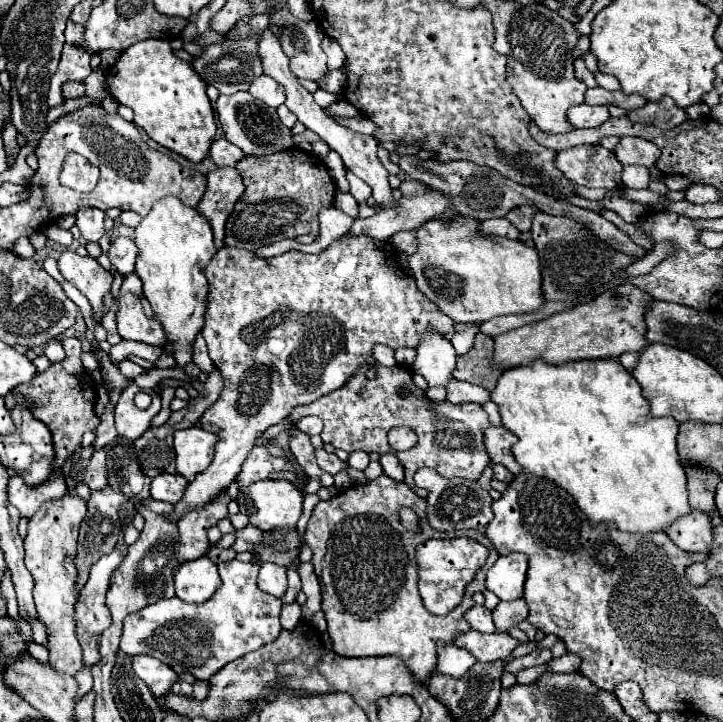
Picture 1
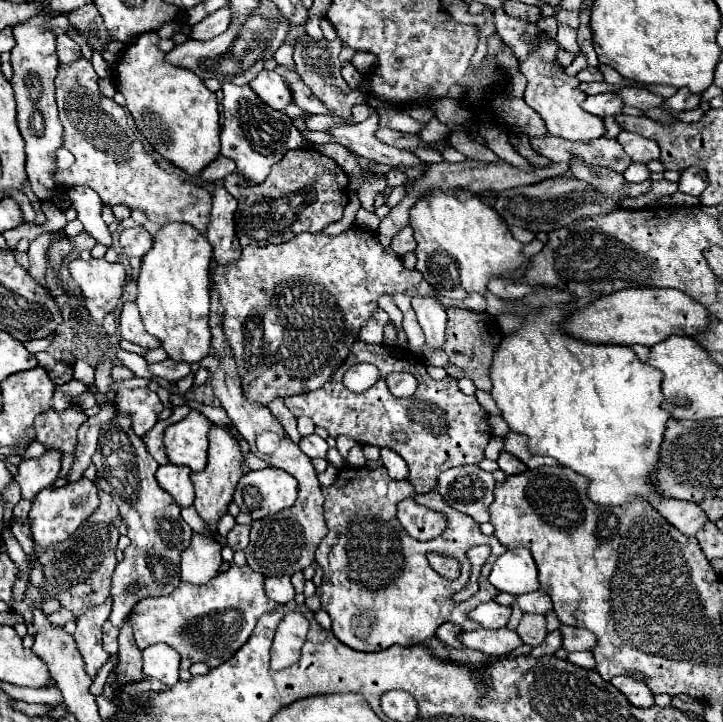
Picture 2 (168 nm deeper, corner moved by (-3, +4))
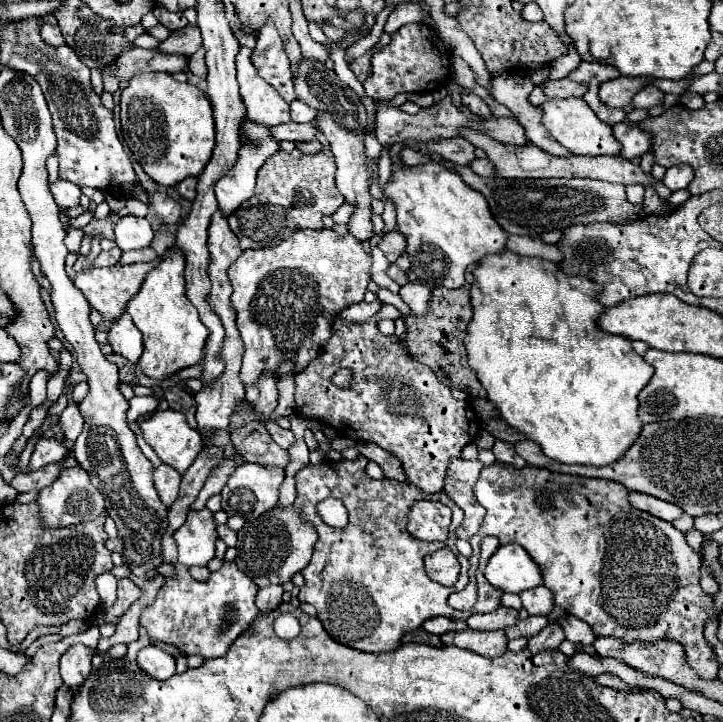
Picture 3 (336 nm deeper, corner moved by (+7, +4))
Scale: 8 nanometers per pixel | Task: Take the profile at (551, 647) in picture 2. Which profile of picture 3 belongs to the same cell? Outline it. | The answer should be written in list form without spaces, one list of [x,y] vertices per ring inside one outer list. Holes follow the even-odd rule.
[[[549,622],[539,634],[529,638],[529,650],[531,652],[541,652],[541,650],[549,650],[549,648],[559,648],[559,644],[565,640],[563,628],[555,622]]]

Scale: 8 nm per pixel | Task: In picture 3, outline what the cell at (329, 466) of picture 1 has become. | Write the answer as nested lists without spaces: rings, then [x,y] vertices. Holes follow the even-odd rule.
[[[267,420],[267,422],[265,422],[265,428],[267,428],[269,436],[273,438],[273,442],[279,444],[281,448],[285,448],[285,450],[295,442],[293,432],[291,432],[291,430],[283,430],[275,420]]]

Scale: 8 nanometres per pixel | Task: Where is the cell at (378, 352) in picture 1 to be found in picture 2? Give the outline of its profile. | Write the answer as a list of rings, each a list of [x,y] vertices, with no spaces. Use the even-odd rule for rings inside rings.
[[[379,312],[373,320],[367,322],[367,326],[361,328],[359,340],[367,342],[367,344],[383,344],[383,328],[387,324],[389,316],[385,312]]]

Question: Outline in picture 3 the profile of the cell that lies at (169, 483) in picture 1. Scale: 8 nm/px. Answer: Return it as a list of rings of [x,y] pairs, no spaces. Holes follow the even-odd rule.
[[[161,464],[157,470],[153,470],[153,480],[155,480],[155,490],[159,492],[161,502],[165,506],[171,506],[179,494],[181,474],[177,470],[173,470],[171,466]]]

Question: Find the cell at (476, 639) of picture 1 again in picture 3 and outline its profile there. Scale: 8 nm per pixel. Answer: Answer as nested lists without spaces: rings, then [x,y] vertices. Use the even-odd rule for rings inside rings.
[[[463,630],[463,632],[449,632],[441,636],[443,644],[453,644],[459,648],[473,650],[481,656],[487,658],[497,658],[503,652],[507,652],[507,638],[503,630],[493,630],[493,632],[477,632],[477,630]]]

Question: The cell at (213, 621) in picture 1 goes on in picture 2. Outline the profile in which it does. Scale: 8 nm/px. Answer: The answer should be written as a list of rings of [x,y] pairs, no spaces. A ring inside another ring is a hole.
[[[231,564],[227,572],[217,574],[207,586],[181,582],[169,596],[141,600],[129,616],[137,646],[145,650],[151,644],[163,642],[179,652],[181,658],[189,658],[193,664],[205,662],[209,668],[221,666],[249,640],[257,620],[281,606],[267,598],[263,578],[263,574],[253,572],[249,566],[241,568]]]

